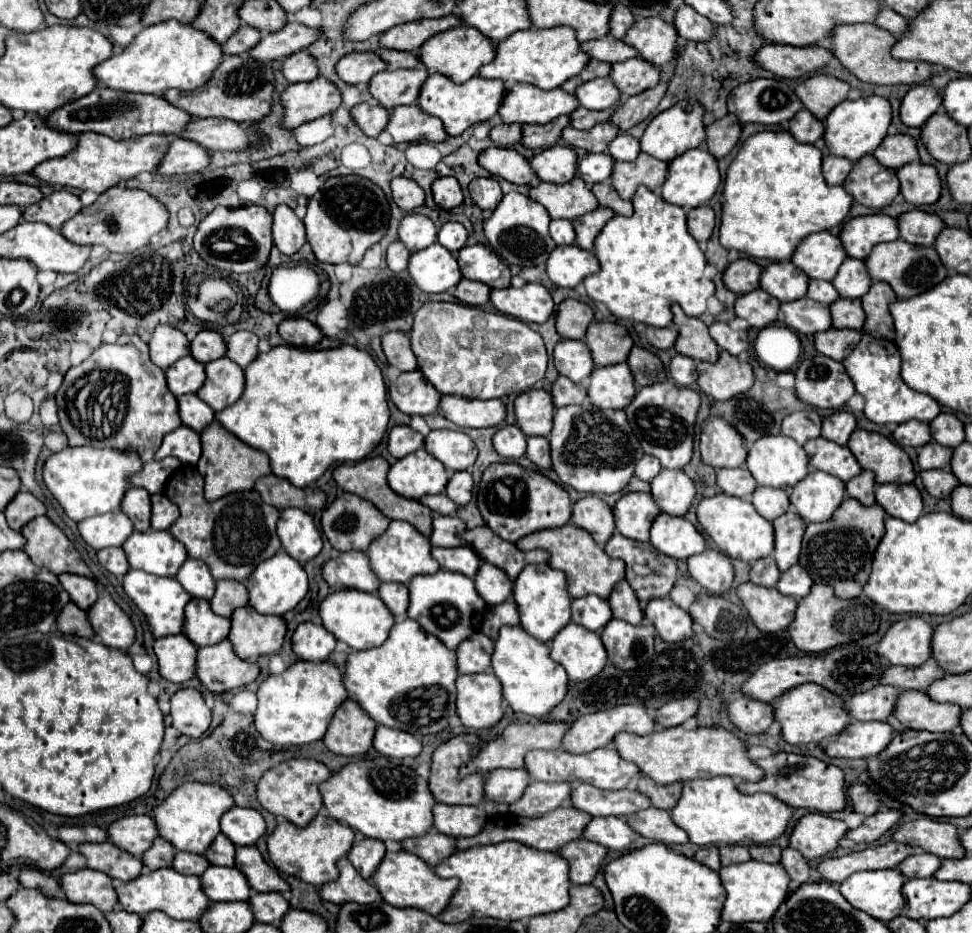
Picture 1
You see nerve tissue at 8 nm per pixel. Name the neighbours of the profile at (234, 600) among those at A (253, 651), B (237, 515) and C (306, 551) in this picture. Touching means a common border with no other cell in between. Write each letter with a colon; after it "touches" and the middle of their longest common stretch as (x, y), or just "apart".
A: touches (237, 608)
B: touches (232, 580)
C: apart

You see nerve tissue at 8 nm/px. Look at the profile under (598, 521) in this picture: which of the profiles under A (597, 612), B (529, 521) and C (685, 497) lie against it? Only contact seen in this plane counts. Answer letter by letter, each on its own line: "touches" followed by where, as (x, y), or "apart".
A: apart
B: touches (571, 511)
C: apart

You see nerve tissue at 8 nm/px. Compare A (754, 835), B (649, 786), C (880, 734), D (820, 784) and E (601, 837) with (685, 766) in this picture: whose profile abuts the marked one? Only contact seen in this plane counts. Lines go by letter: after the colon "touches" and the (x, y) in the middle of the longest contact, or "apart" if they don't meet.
A: touches (708, 778)
B: touches (660, 782)
C: apart
D: touches (762, 768)
E: apart

